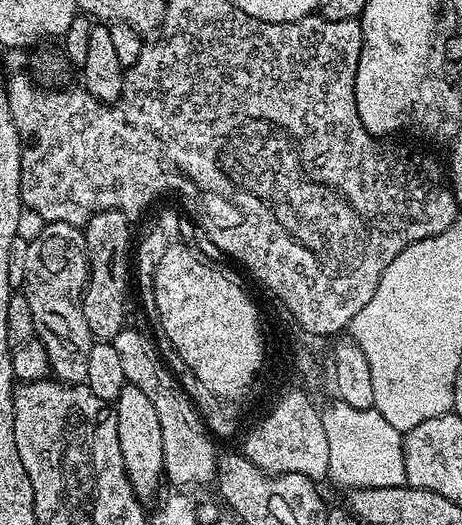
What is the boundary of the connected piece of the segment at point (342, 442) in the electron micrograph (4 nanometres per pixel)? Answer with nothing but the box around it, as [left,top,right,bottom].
[322,398,407,490]

